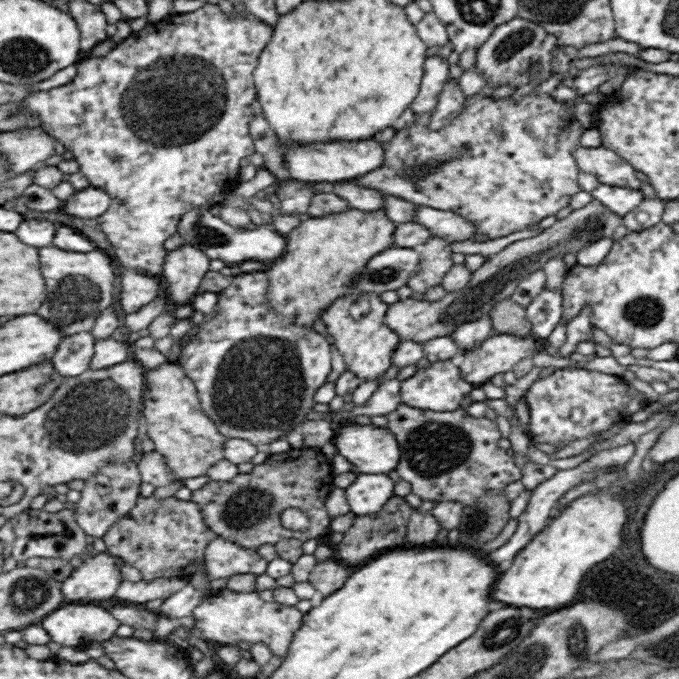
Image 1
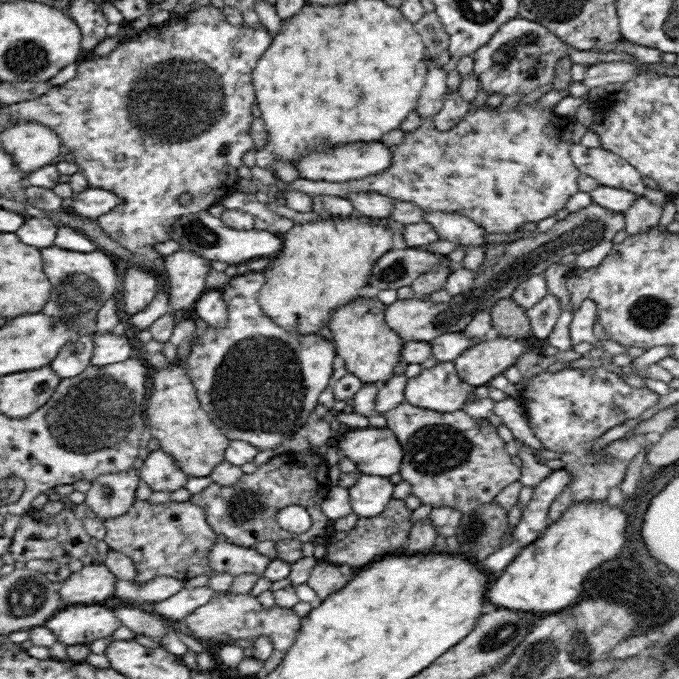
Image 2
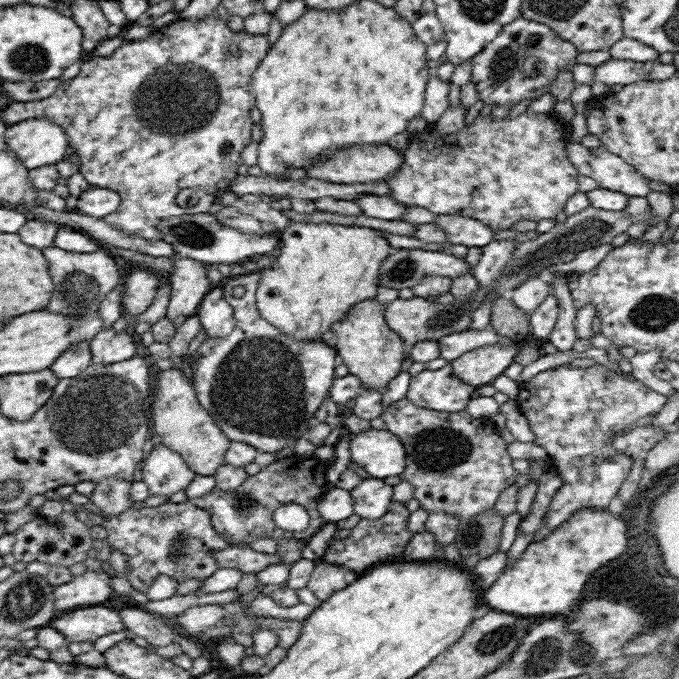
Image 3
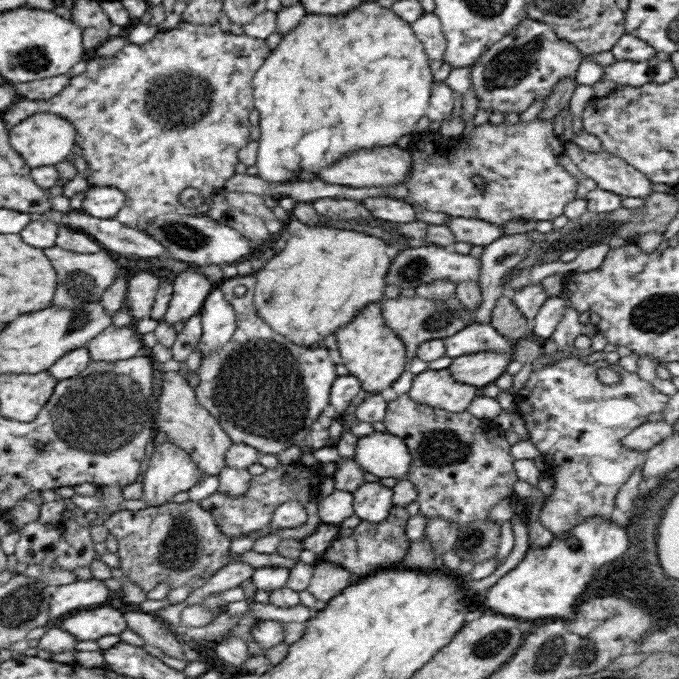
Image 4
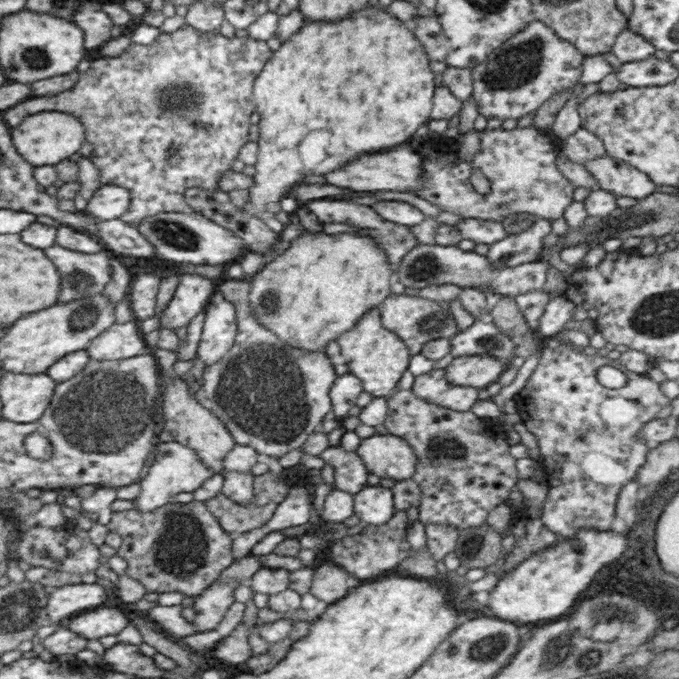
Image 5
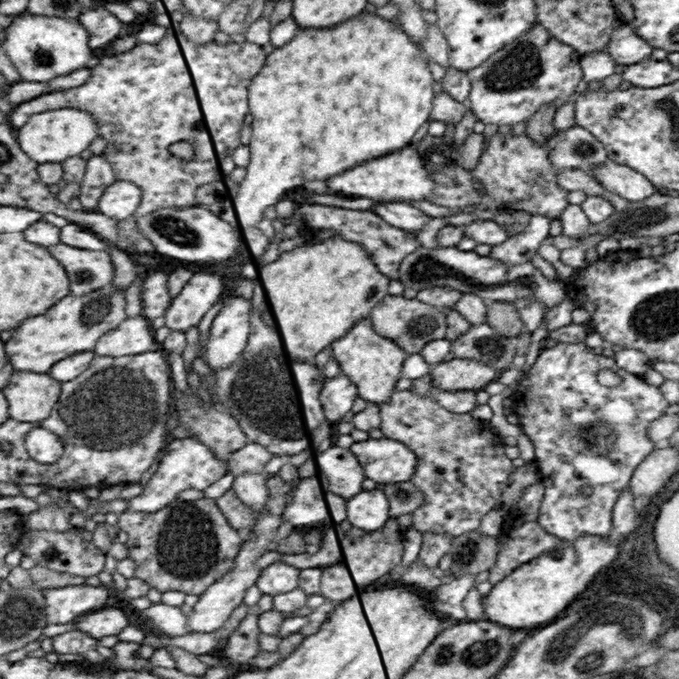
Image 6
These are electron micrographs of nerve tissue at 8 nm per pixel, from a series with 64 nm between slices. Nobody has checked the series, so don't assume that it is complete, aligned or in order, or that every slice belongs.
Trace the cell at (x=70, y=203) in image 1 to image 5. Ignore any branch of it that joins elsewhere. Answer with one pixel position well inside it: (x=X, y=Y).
(x=111, y=202)

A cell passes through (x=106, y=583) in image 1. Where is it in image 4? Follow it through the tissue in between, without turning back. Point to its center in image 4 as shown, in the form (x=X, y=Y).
(x=92, y=593)

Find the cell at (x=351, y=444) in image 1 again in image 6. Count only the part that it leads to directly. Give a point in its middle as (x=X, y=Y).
(x=383, y=460)

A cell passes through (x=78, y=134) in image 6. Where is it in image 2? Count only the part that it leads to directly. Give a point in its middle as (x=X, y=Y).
(x=35, y=145)

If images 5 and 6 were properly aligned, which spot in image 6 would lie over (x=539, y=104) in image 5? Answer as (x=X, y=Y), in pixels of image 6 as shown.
(x=536, y=105)

